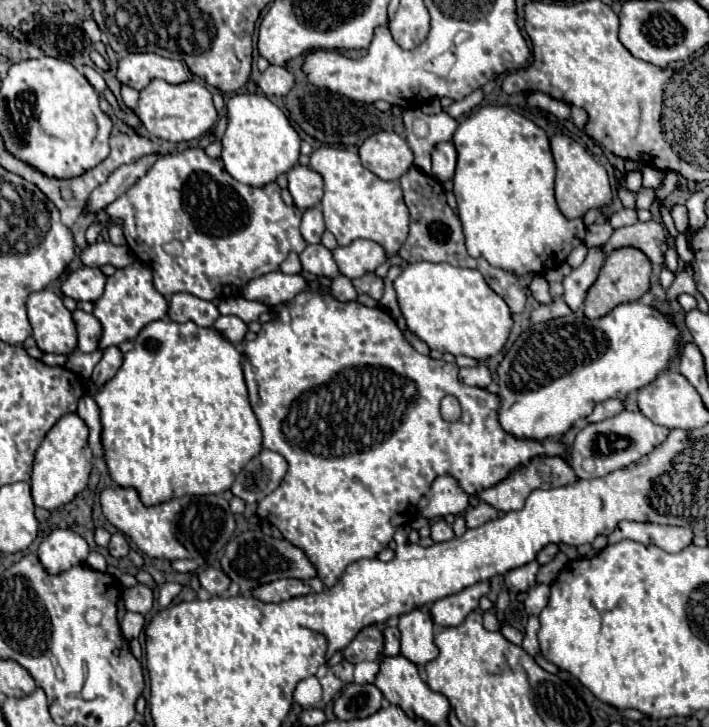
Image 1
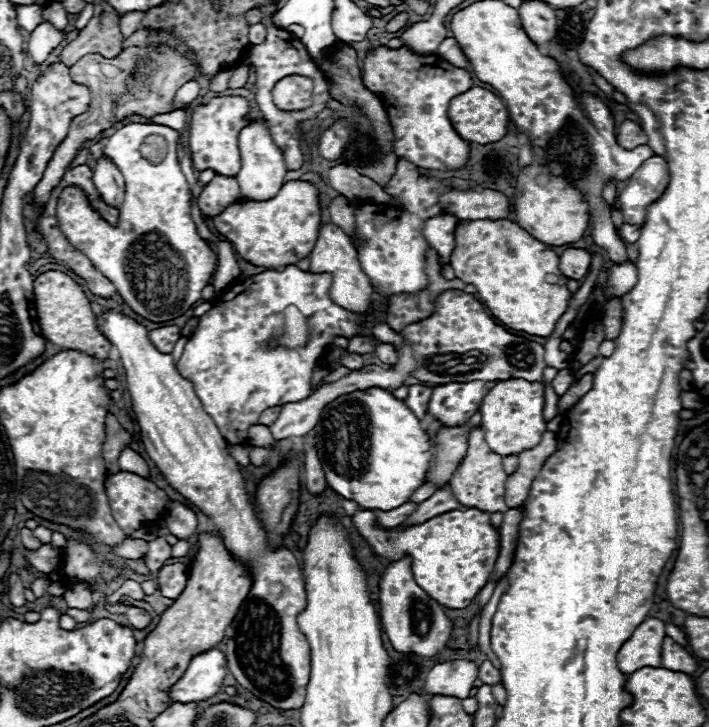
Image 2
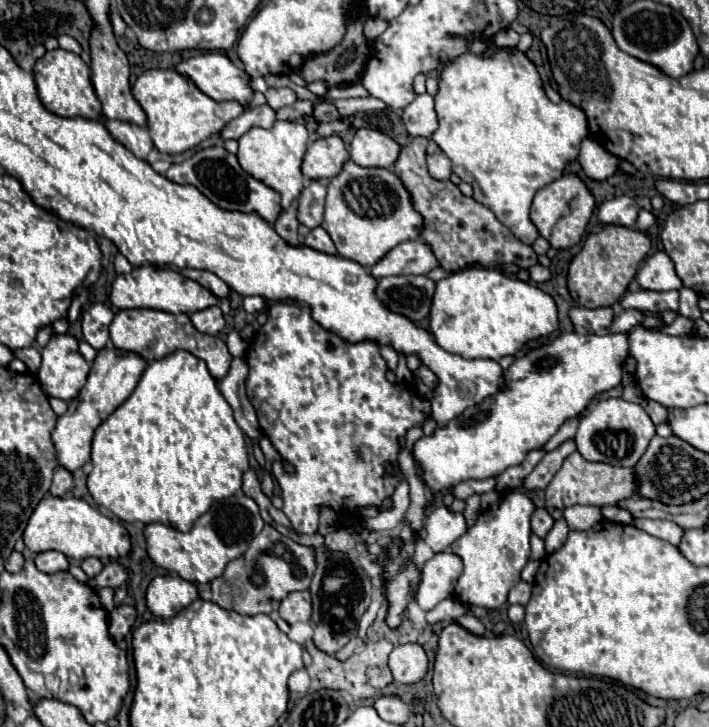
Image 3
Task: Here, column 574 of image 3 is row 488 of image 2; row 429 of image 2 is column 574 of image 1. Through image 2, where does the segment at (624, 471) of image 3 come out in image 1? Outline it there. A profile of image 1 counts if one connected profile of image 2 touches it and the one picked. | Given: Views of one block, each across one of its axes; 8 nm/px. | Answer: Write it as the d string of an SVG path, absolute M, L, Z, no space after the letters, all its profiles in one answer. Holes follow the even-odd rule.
M548 456L546 458L534 458L526 468L518 468L506 480L502 480L500 484L496 484L488 490L482 490L478 494L478 498L482 502L490 504L492 508L500 510L500 512L512 512L512 510L520 510L524 506L524 500L528 498L528 494L532 490L538 490L538 488L548 490L548 488L556 488L556 486L566 486L566 484L572 484L576 480L578 478L576 478L574 470L562 458L558 458L558 456L554 456L554 458L548 458Z

